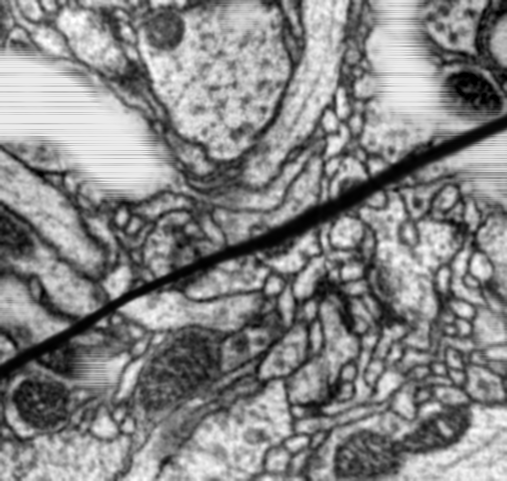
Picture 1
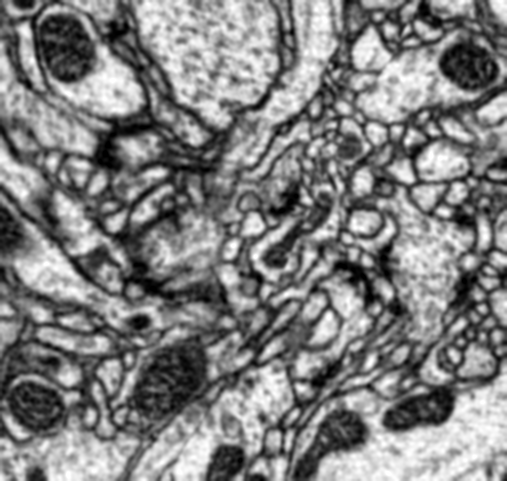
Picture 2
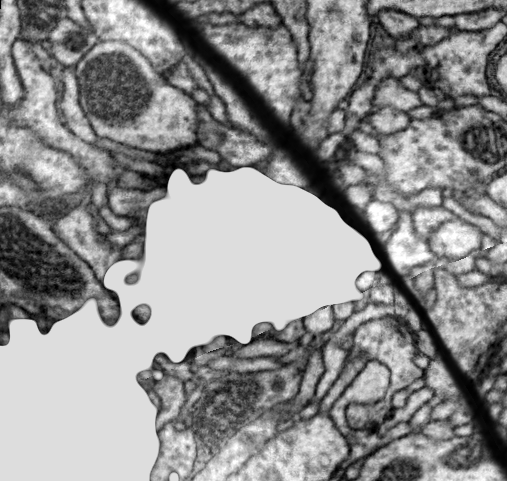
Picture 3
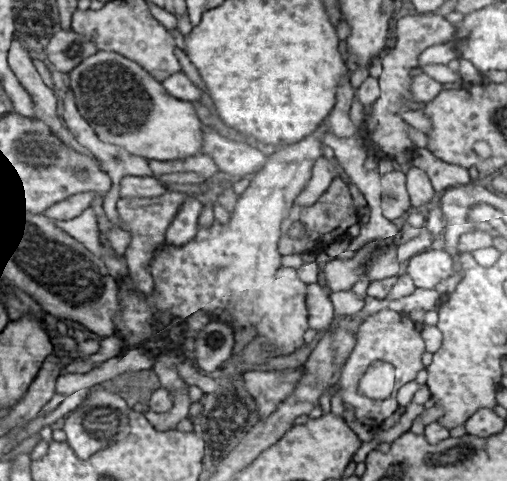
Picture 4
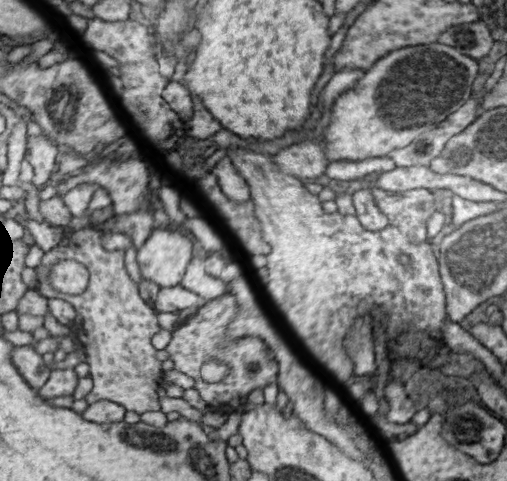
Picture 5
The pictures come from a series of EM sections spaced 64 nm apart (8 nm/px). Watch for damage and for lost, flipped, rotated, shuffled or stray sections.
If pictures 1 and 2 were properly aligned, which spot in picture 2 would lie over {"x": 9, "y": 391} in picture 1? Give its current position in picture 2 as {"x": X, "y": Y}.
{"x": 3, "y": 394}

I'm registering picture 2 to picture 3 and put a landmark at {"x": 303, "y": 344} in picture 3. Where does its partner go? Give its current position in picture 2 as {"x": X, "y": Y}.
{"x": 232, "y": 323}

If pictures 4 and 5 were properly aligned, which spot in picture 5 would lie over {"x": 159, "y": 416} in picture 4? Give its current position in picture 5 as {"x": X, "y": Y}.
{"x": 405, "y": 426}

